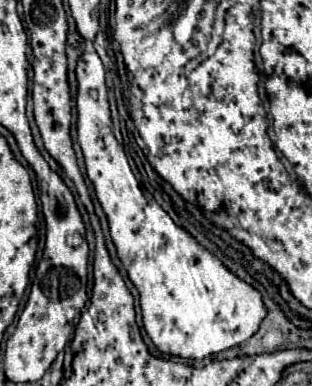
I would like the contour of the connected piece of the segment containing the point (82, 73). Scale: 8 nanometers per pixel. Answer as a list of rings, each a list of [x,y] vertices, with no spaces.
[[[82,53],[76,65],[76,79],[78,79],[78,95],[76,95],[76,129],[78,129],[78,143],[86,163],[86,175],[94,185],[96,197],[102,205],[102,211],[108,217],[110,237],[116,247],[118,259],[124,265],[128,279],[140,293],[140,309],[142,309],[142,323],[144,329],[154,343],[154,347],[168,355],[178,355],[184,359],[204,359],[208,355],[220,353],[224,349],[236,347],[248,341],[260,327],[262,319],[266,317],[266,307],[262,303],[260,293],[230,273],[210,251],[206,251],[198,241],[178,227],[168,213],[154,201],[152,195],[144,193],[140,183],[136,181],[123,145],[112,135],[112,119],[108,102],[108,89],[105,83],[106,70],[98,57],[98,53]]]

